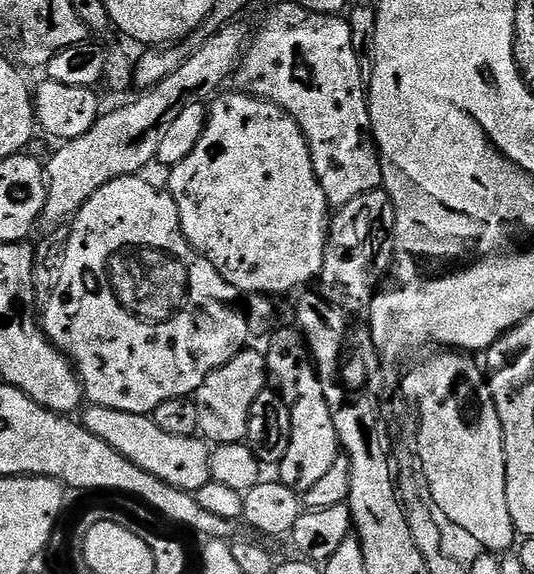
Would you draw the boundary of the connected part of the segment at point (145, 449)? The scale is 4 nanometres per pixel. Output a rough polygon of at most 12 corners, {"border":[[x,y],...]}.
{"border":[[93,404],[84,429],[142,470],[195,493],[212,479],[203,439],[151,415]]}

